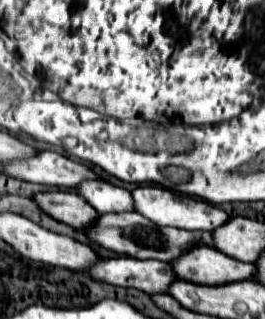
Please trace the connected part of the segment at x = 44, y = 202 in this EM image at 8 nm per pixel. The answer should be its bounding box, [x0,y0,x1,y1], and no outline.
[33,192,97,230]

